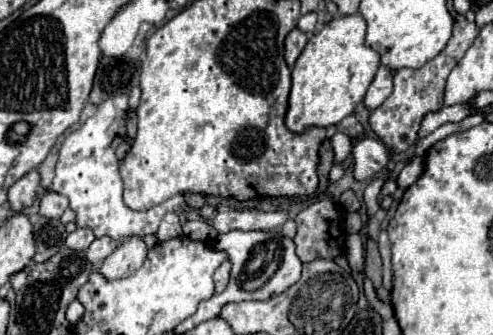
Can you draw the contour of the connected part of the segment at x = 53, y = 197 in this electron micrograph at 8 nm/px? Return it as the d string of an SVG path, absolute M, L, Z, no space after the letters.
M48 190L40 200L40 214L46 218L60 218L66 208L68 208L68 198L52 190Z

